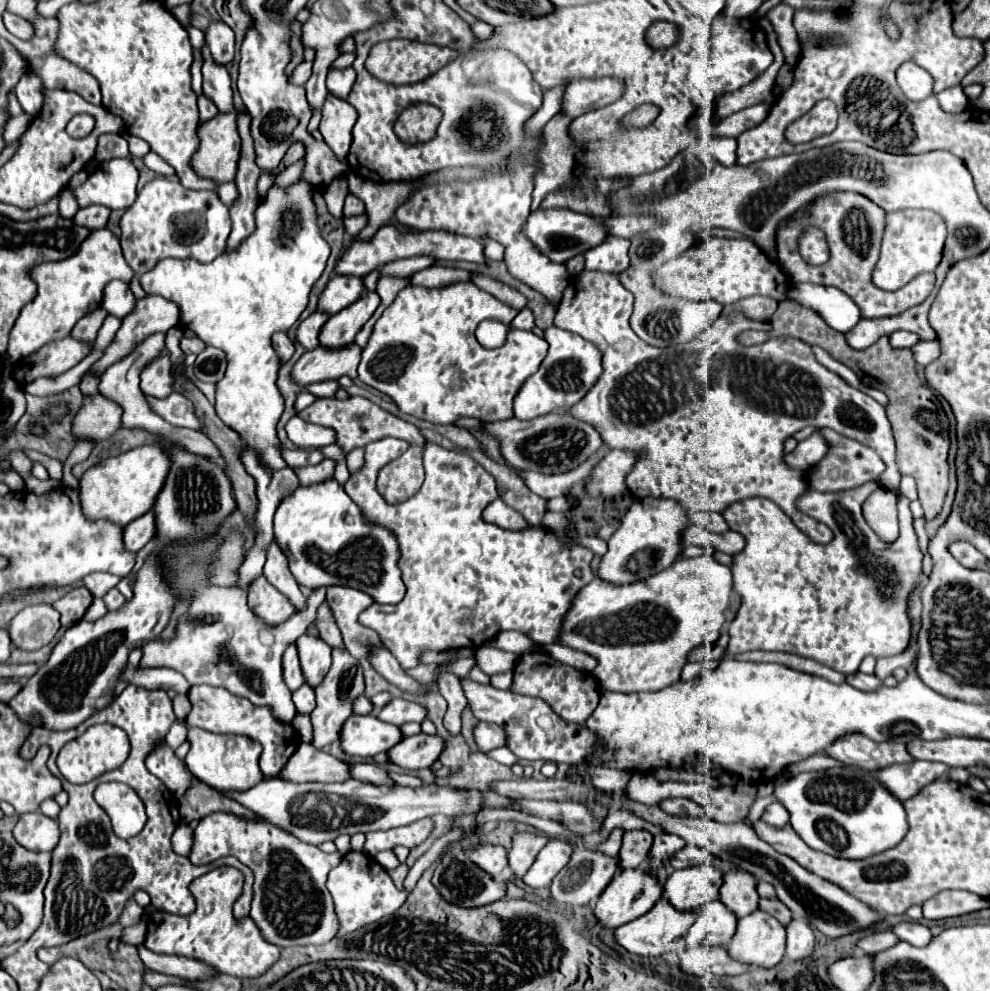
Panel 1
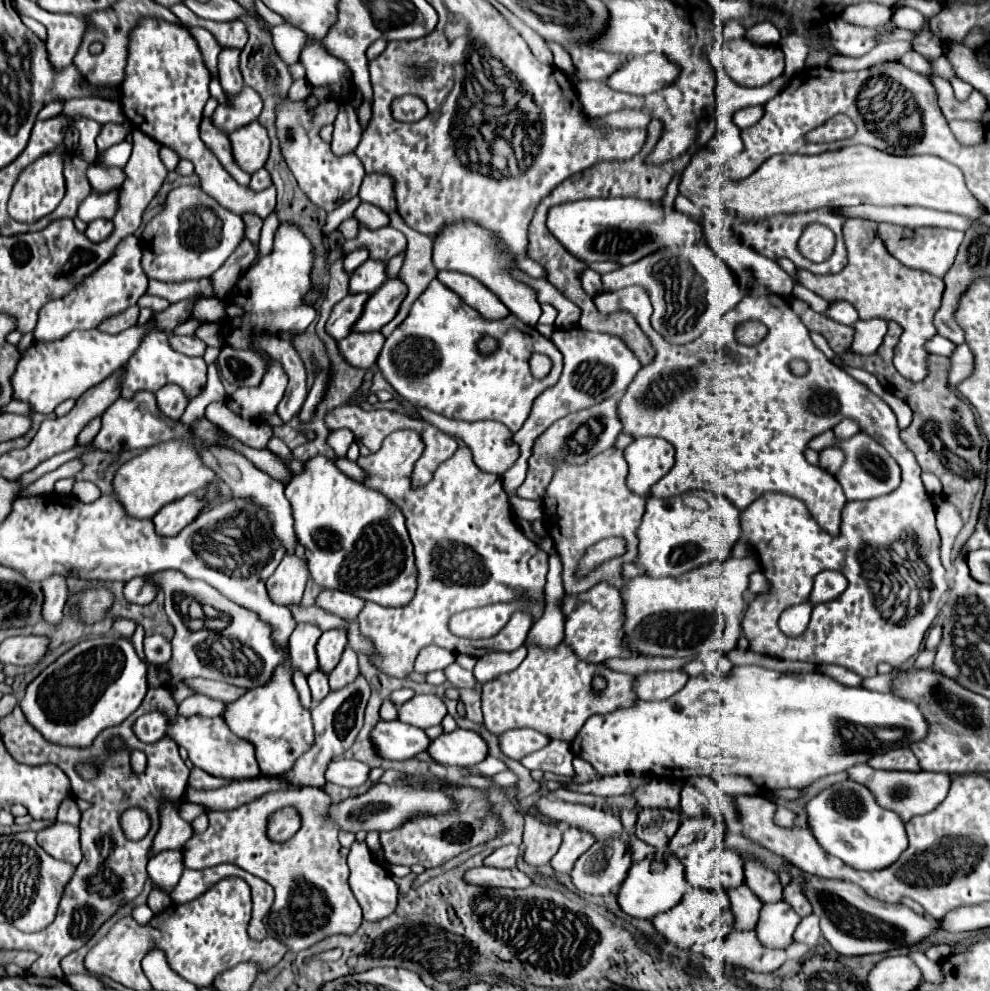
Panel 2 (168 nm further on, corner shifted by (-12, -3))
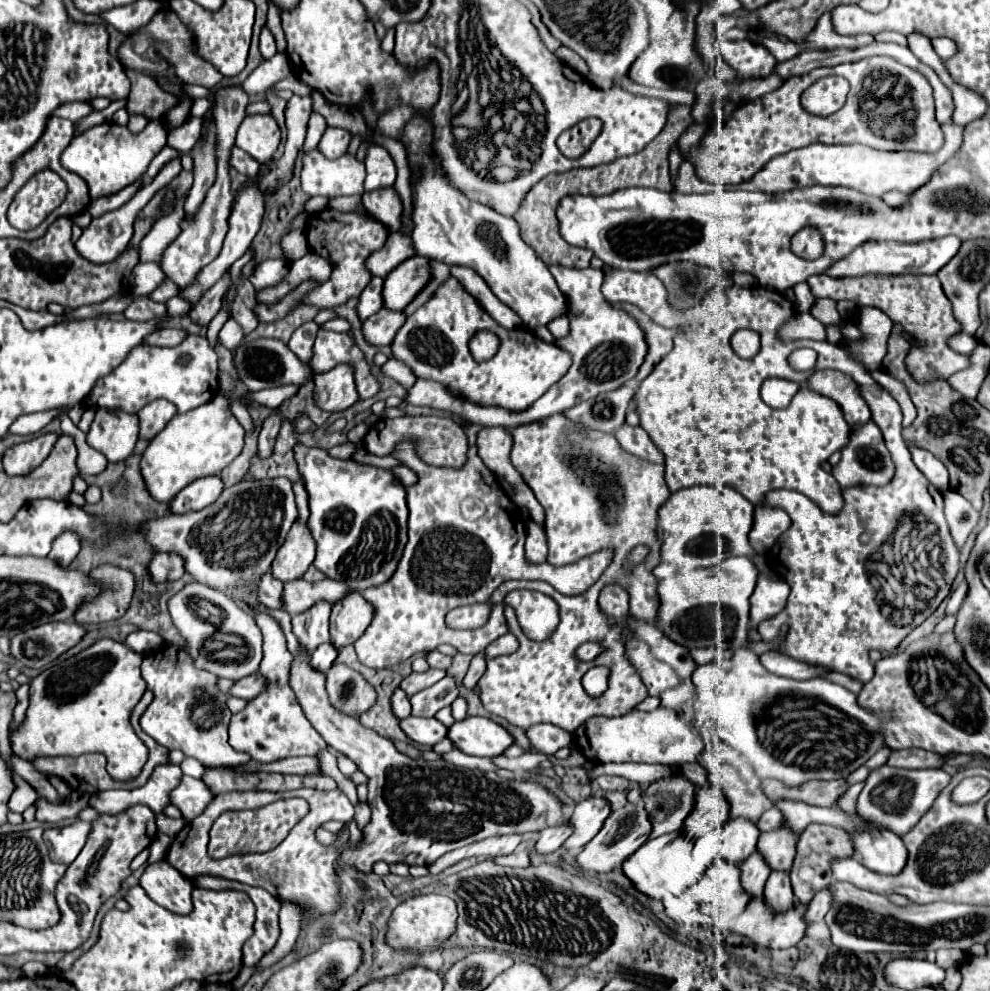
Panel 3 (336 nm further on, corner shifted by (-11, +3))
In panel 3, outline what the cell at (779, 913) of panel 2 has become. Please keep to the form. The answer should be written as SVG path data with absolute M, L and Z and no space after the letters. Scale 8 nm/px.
M771 872L769 880L765 882L765 900L767 906L775 912L789 910L795 902L791 882L789 882L789 872Z

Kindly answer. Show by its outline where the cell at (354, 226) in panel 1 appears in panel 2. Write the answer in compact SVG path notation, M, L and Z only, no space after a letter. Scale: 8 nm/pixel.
M348 218L348 220L344 220L338 228L342 230L342 234L344 234L346 240L354 240L354 238L358 236L358 228L360 228L360 224L358 224L356 218Z

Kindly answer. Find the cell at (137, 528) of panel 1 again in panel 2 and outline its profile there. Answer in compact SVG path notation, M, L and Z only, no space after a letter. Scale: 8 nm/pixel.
M188 494L184 496L182 500L176 500L176 502L170 502L166 504L154 518L154 528L160 536L174 536L178 534L184 526L188 526L196 516L198 512L204 508L204 502L194 496L194 494Z

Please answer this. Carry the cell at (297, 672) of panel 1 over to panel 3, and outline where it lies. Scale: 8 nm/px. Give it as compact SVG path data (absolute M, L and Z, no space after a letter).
M317 602L317 606L293 616L293 632L297 640L313 652L321 642L329 642L329 602Z

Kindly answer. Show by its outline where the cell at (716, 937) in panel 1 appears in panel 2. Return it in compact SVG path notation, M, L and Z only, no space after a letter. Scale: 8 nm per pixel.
M746 884L732 888L728 892L728 896L730 896L730 910L734 912L732 930L736 930L736 932L754 930L763 906L762 902L750 892L750 888Z

